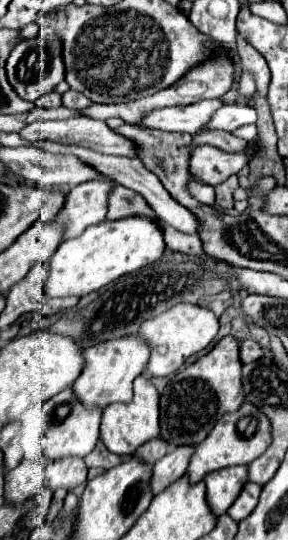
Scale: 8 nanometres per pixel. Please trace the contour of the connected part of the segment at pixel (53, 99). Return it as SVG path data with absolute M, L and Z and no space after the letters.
M47 92L43 94L37 102L35 102L37 108L59 108L61 106L61 94L57 92Z

